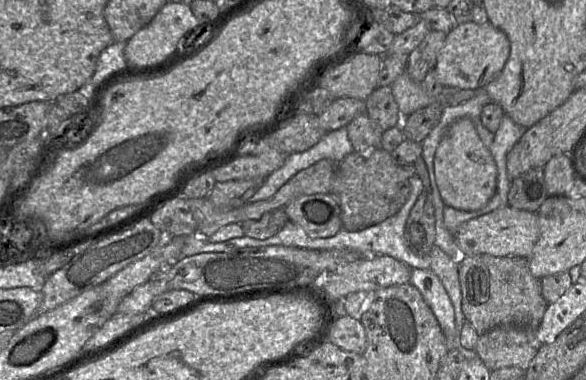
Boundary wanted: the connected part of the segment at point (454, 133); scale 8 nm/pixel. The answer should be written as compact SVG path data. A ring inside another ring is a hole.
M460 118L449 127L435 153L434 173L444 204L454 209L476 211L484 207L495 194L497 187L495 160L469 118Z

